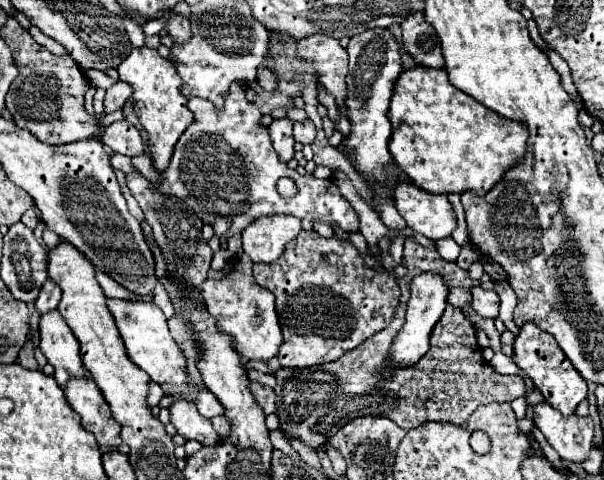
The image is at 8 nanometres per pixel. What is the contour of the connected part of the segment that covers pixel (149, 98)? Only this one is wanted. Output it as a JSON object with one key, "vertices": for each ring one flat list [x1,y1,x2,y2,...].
{"vertices":[[134,48,118,66,120,80,132,84,134,94,134,112,140,118,140,124,146,128,150,138,150,152,154,160,154,168,164,170,168,166,168,160,172,156,174,144,178,142,180,134,192,124,192,112,188,110,188,100,182,96,182,80,178,80,176,68,158,54,154,48]]}

